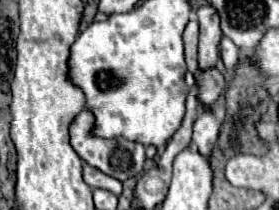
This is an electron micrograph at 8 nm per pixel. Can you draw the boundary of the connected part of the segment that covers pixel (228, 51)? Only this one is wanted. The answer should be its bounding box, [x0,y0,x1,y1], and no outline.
[219,38,239,70]

